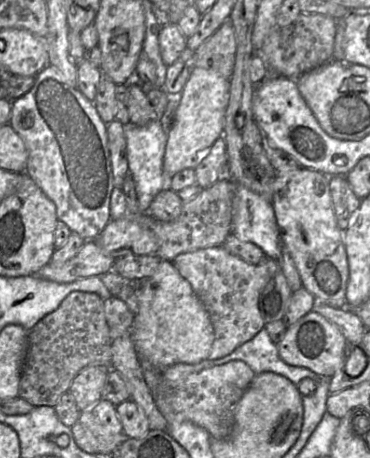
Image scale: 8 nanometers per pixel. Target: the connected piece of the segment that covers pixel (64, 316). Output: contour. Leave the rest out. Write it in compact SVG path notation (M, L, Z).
M74 291L29 332L19 396L34 407L55 407L84 367L111 367L111 359L110 326L105 318L104 299L95 293Z

